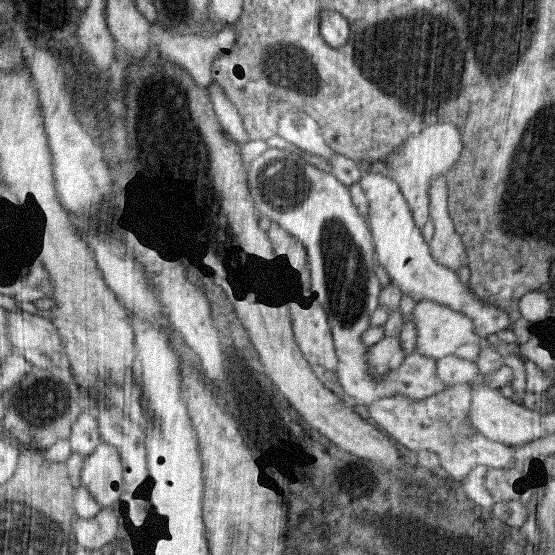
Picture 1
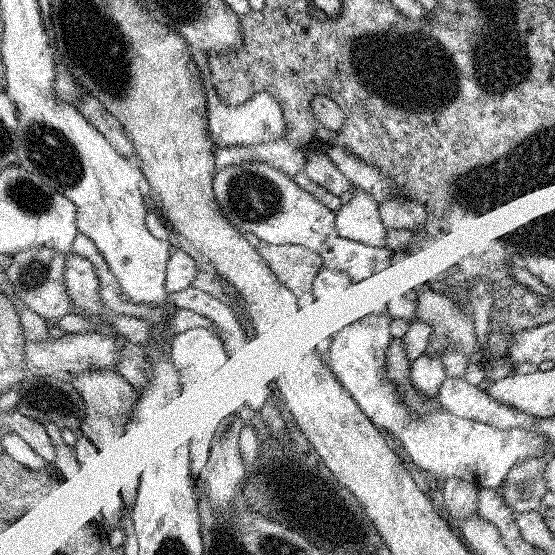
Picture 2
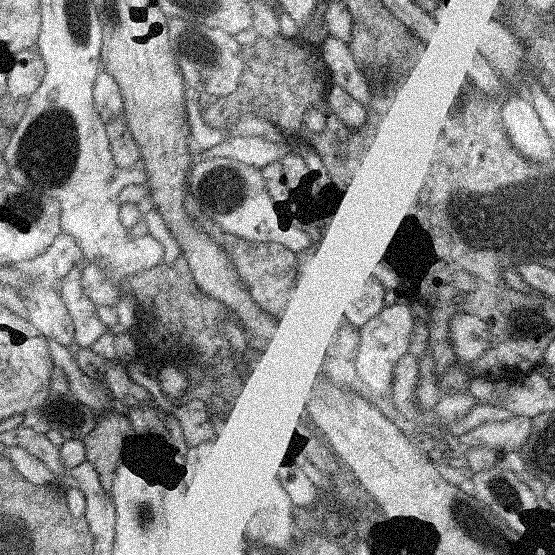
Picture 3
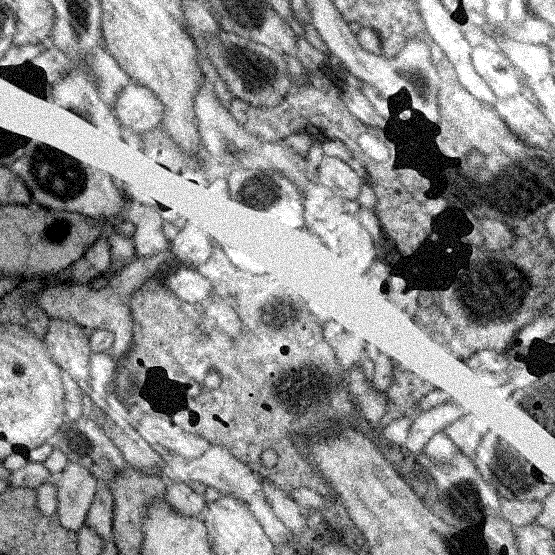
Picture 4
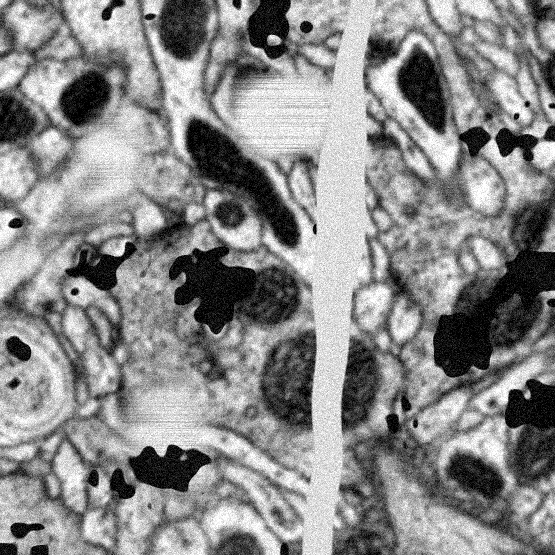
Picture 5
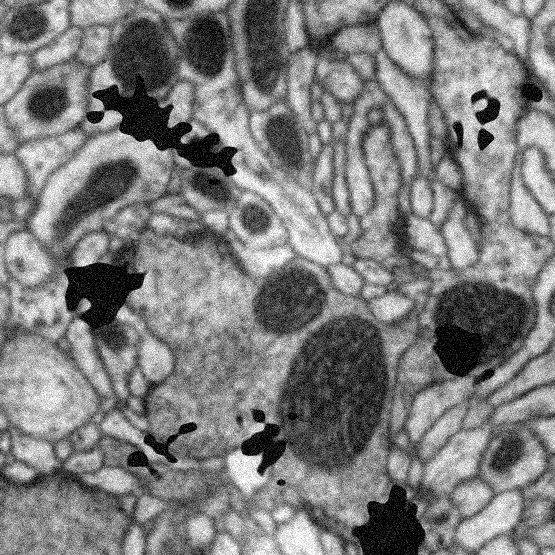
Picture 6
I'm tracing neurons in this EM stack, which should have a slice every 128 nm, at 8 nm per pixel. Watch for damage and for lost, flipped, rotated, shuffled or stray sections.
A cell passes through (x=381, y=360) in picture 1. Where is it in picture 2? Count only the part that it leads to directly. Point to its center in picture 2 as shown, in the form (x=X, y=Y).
(x=446, y=447)

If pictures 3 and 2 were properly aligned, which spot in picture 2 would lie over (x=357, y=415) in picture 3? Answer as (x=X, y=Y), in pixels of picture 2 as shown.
(x=333, y=414)

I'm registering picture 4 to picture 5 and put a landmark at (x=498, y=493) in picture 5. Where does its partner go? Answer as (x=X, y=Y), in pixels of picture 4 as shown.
(x=471, y=505)

